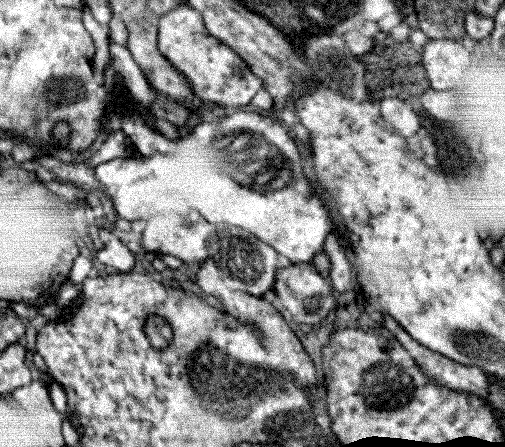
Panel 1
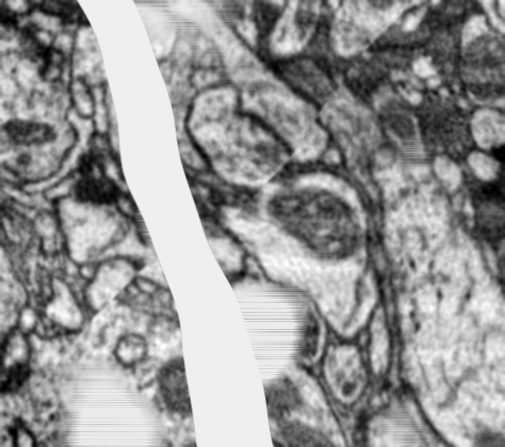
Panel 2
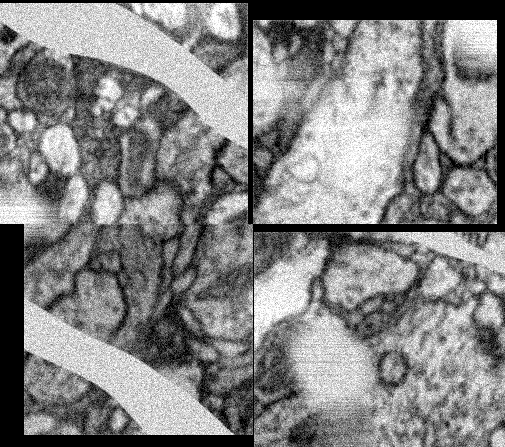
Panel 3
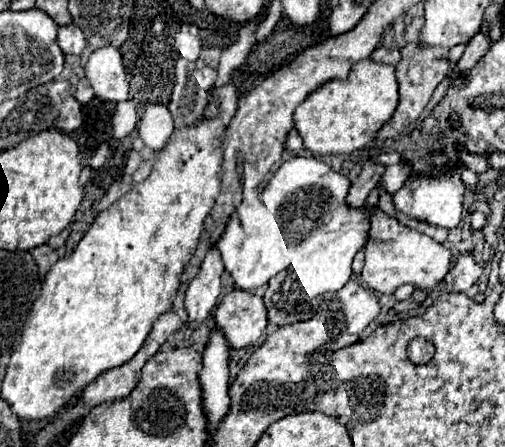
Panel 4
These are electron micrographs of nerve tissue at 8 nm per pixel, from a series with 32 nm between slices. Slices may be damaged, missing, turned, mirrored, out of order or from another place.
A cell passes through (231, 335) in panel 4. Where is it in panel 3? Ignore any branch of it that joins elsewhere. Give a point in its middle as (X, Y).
(469, 189)

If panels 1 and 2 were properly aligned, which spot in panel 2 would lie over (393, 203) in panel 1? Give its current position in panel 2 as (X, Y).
(435, 274)

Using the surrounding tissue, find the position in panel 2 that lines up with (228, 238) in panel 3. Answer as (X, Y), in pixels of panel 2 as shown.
(39, 98)

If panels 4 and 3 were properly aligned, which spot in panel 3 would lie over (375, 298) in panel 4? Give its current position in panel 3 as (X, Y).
(339, 317)

